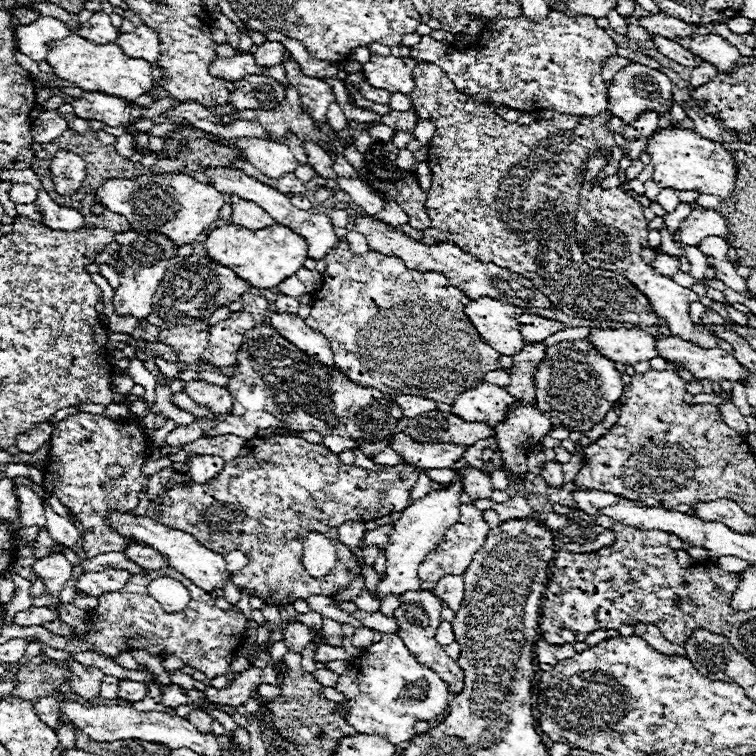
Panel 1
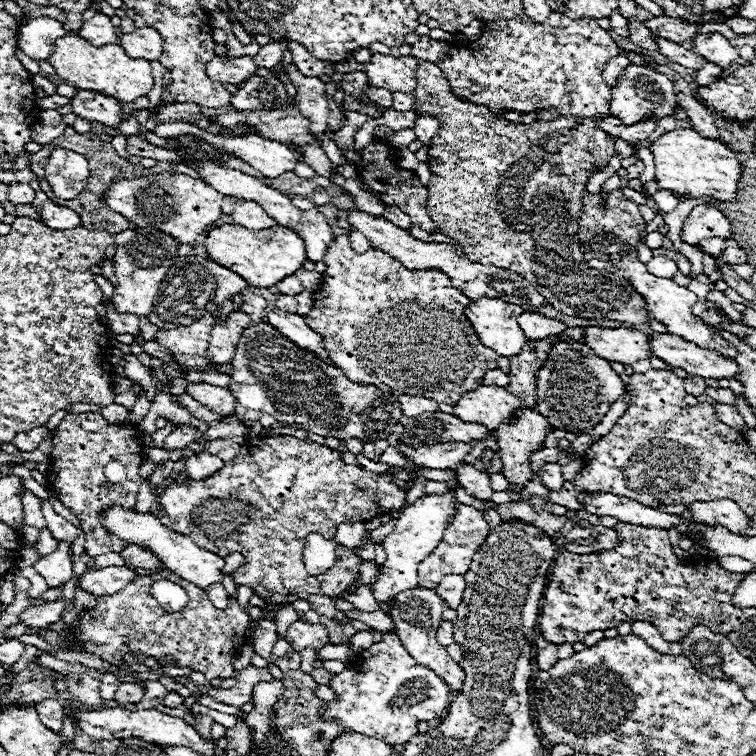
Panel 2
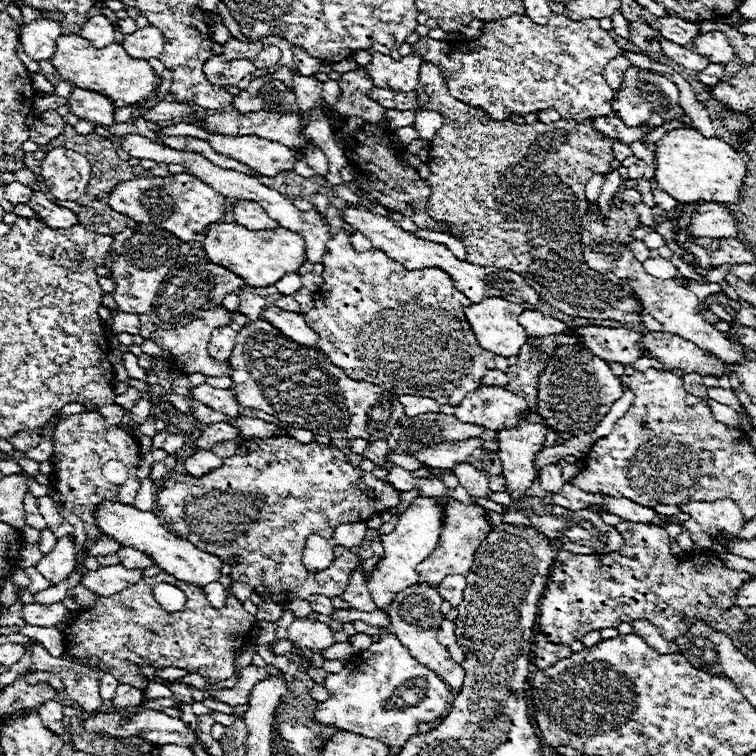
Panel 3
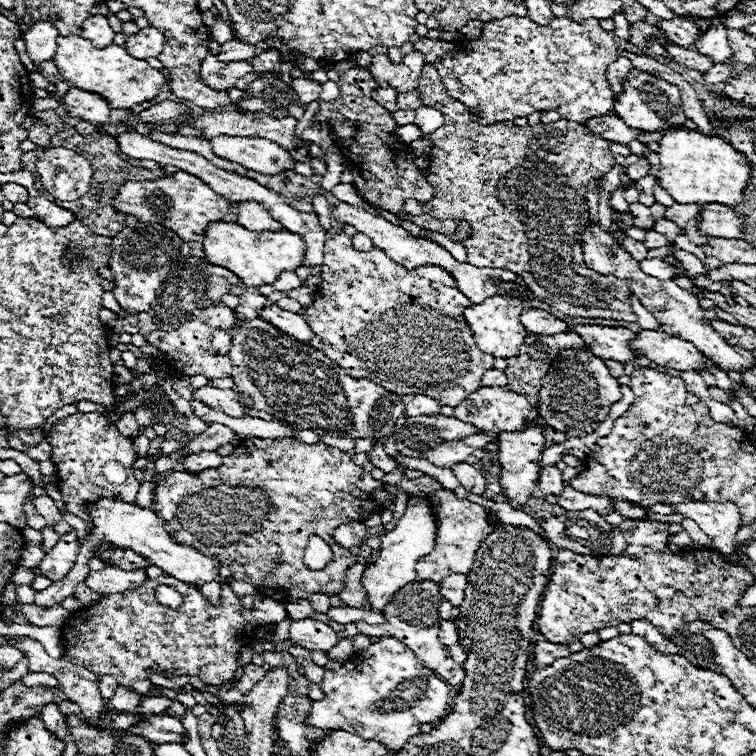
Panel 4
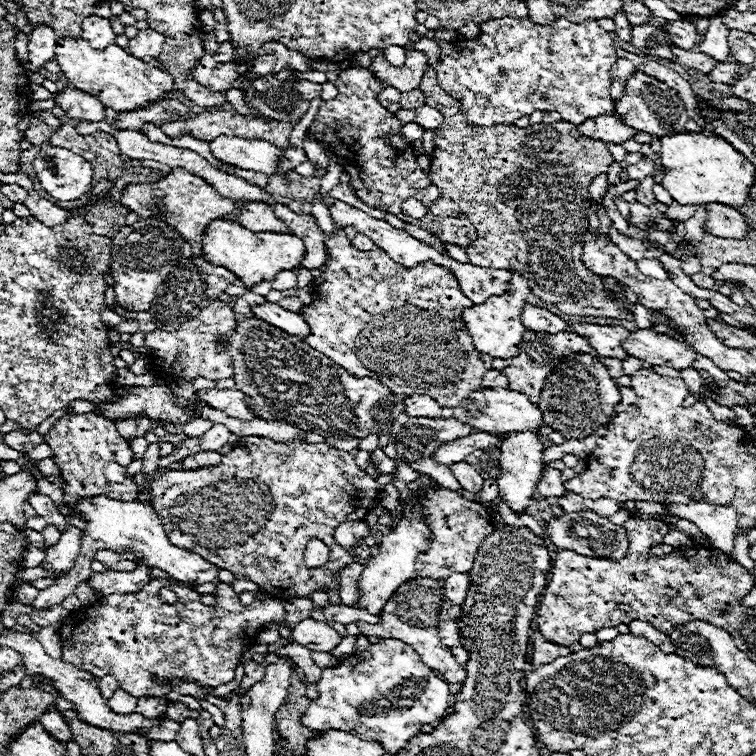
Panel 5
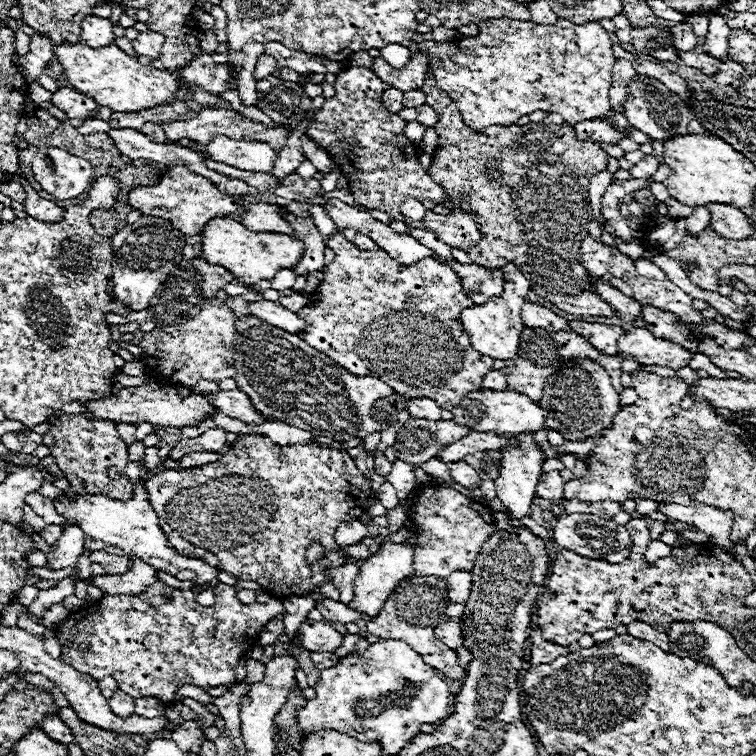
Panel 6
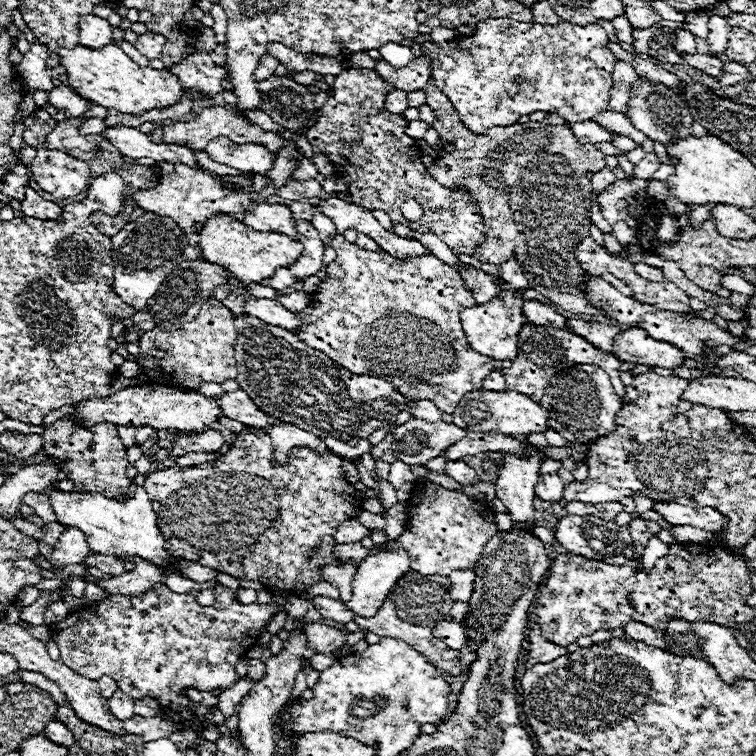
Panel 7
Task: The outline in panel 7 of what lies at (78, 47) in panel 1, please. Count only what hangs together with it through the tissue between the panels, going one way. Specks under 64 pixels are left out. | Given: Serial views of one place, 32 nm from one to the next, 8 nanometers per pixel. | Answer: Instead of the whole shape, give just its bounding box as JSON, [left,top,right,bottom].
[58,44,182,114]

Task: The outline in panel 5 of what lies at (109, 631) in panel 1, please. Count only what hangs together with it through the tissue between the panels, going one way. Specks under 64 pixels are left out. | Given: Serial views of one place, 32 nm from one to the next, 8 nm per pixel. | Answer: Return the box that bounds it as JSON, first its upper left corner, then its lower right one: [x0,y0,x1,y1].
[58,580,284,698]

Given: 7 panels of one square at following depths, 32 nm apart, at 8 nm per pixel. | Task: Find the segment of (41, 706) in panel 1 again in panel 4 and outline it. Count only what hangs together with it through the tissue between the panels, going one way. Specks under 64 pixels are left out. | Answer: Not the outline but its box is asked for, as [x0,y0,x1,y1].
[40,704,70,740]

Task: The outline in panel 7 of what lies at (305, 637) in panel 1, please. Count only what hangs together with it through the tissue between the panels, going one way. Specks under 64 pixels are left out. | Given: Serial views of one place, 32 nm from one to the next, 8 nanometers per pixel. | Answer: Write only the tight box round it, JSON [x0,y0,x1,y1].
[306,624,348,652]

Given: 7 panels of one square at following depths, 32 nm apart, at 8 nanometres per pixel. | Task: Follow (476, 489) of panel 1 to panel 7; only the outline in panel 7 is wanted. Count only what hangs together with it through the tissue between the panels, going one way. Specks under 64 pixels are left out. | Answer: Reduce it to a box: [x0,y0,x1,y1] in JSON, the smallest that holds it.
[446,462,478,484]

